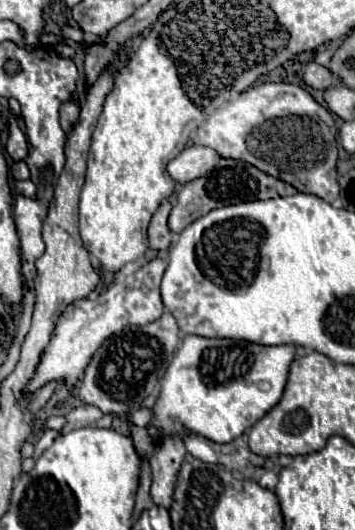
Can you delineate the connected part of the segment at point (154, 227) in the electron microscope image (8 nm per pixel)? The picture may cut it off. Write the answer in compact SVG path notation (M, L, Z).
M165 199L153 213L149 223L149 249L161 251L171 245L171 231L167 227L167 217L171 213L171 203Z

